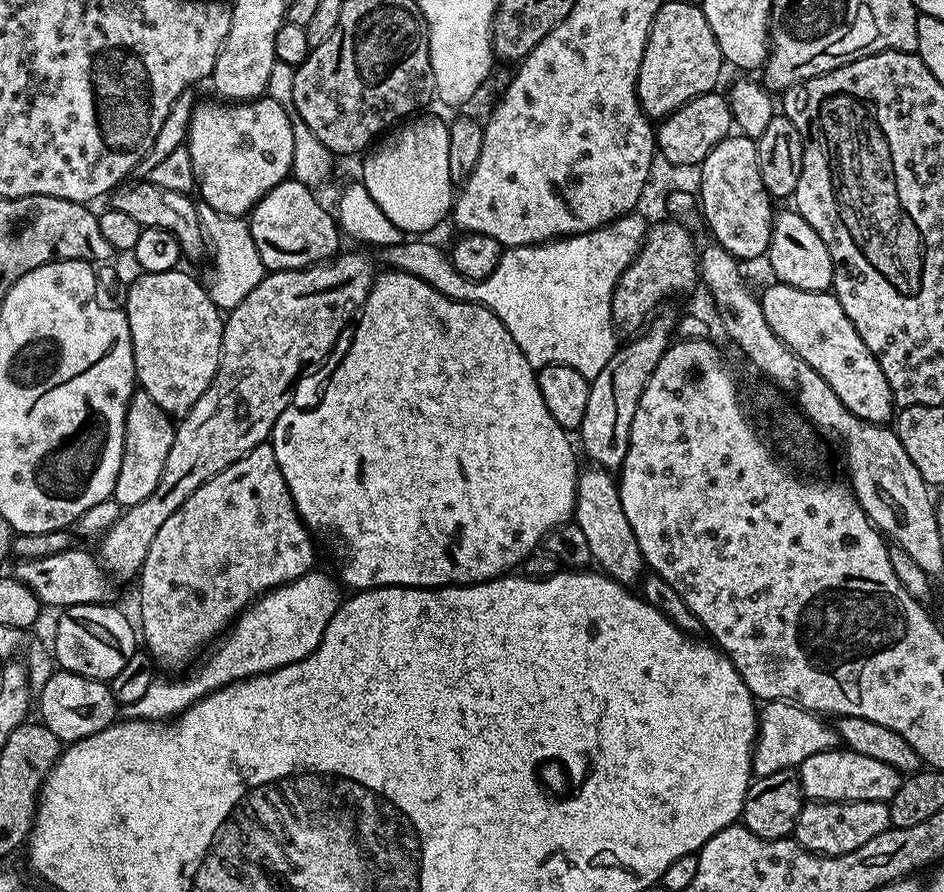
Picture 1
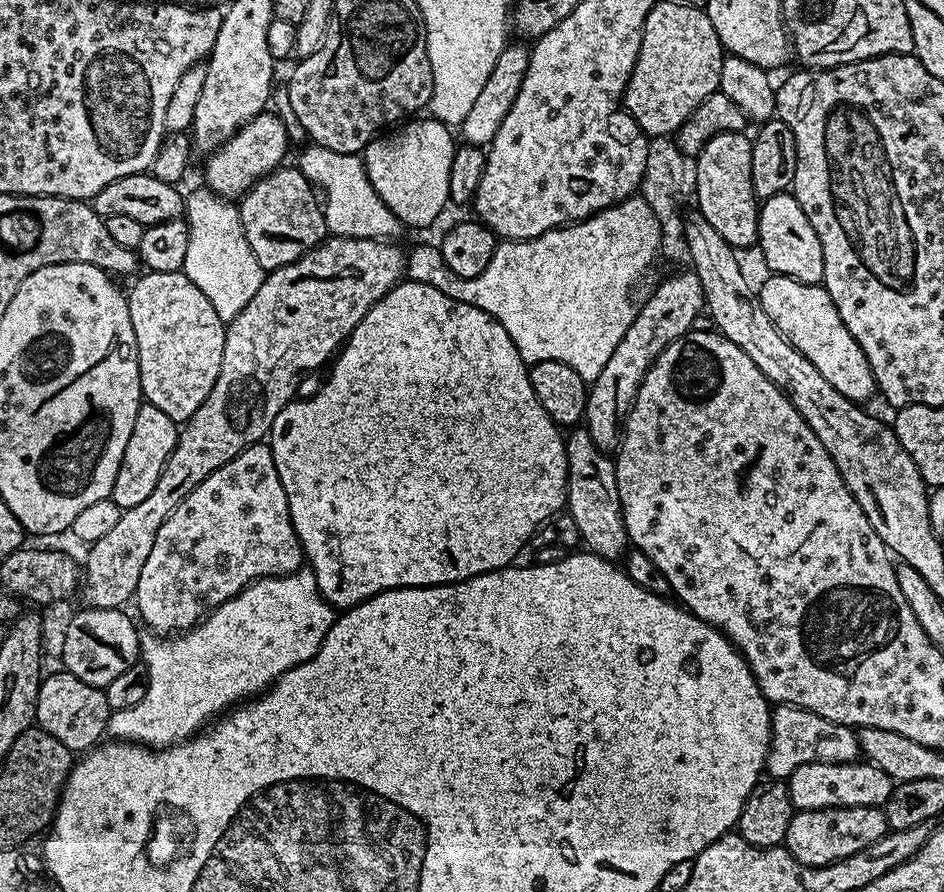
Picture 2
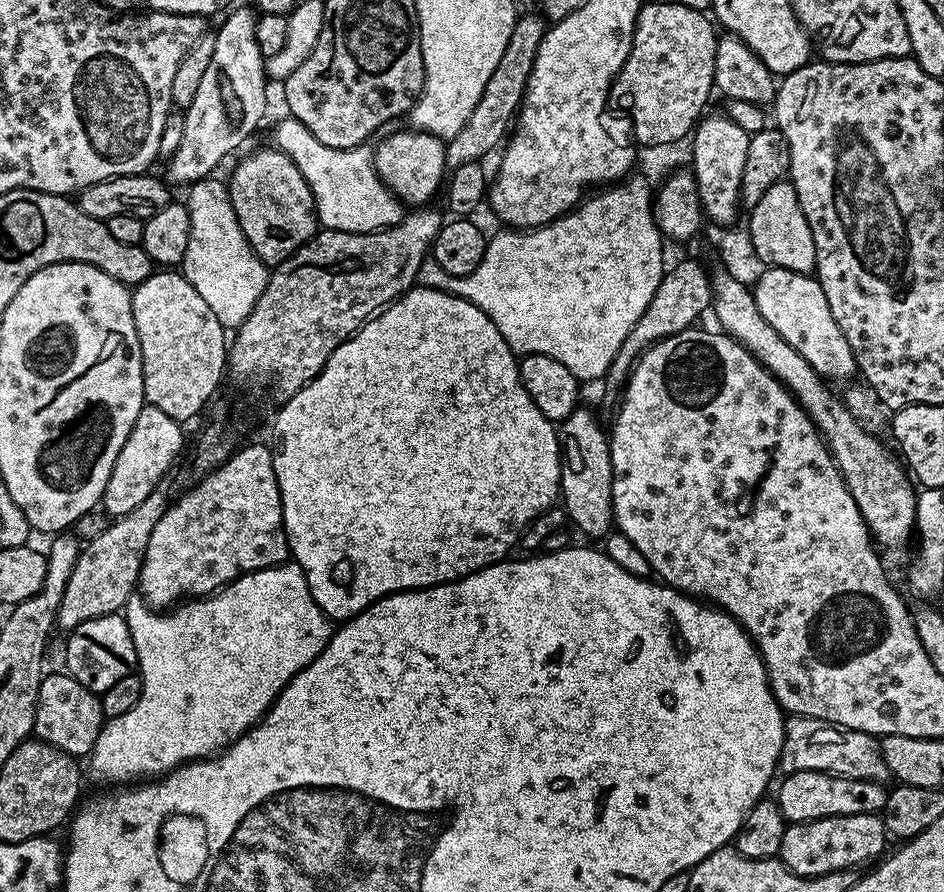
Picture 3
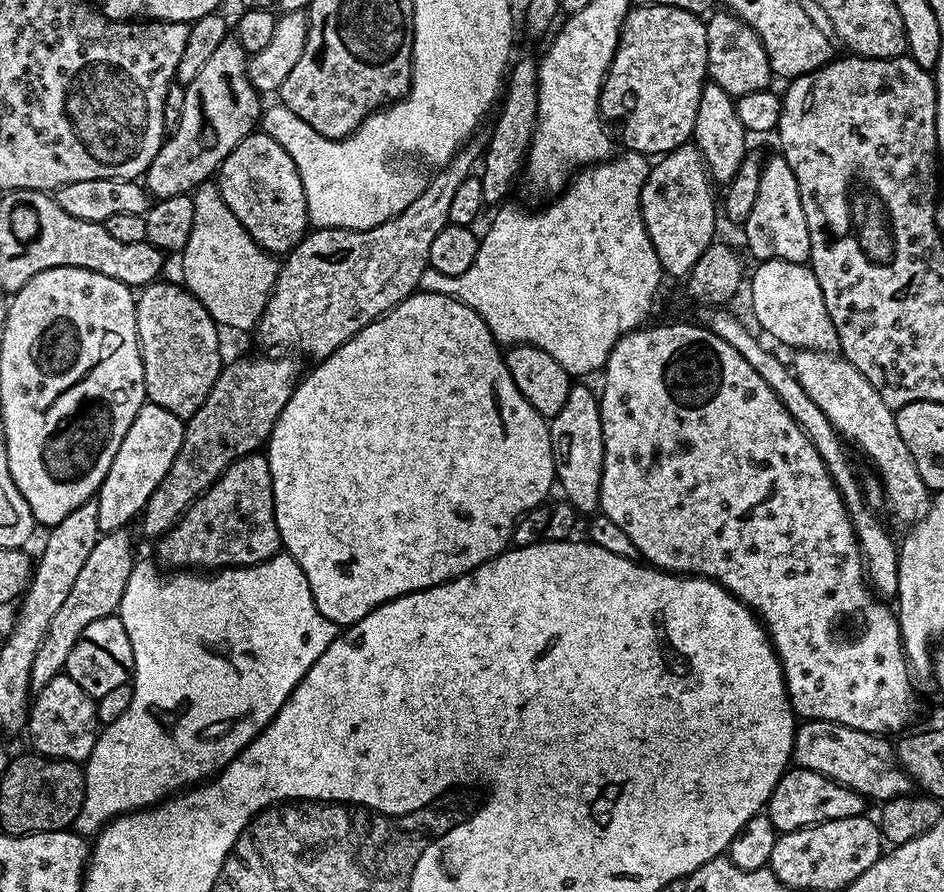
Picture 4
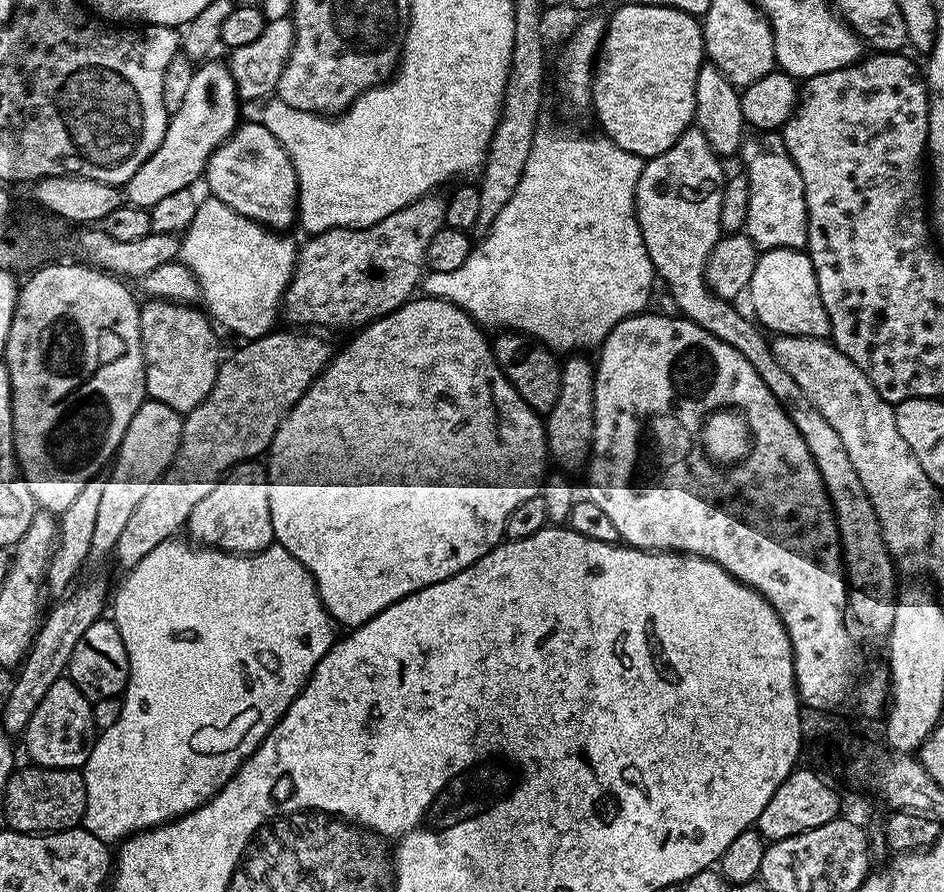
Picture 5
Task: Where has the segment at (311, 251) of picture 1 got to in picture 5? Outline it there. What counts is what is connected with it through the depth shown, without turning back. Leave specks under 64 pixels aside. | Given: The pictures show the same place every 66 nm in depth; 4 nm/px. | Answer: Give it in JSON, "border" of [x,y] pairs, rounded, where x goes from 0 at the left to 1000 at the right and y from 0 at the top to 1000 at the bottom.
{"border":[[[274,137],[255,138],[242,156],[222,173],[216,187],[215,205],[220,205],[224,223],[239,226],[244,235],[265,244],[285,258],[302,258],[316,247],[316,204],[303,168]]]}

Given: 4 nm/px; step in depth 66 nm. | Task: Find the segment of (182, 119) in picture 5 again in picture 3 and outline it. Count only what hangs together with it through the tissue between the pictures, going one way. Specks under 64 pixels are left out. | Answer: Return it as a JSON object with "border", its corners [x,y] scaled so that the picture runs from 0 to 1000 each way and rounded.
{"border":[[[264,8],[265,10],[248,9],[236,19],[236,21],[238,20],[237,28],[231,34],[228,33],[229,46],[222,74],[219,75],[218,83],[215,85],[213,94],[210,95],[210,102],[206,104],[206,114],[201,114],[201,119],[194,122],[196,149],[193,151],[193,159],[190,160],[189,168],[184,169],[182,177],[176,184],[179,197],[177,201],[183,207],[186,205],[201,209],[207,202],[224,198],[228,194],[225,192],[274,141],[275,133],[279,132],[280,124],[284,121],[286,90],[281,82],[282,65],[273,56],[271,46],[272,15],[266,8]]]}

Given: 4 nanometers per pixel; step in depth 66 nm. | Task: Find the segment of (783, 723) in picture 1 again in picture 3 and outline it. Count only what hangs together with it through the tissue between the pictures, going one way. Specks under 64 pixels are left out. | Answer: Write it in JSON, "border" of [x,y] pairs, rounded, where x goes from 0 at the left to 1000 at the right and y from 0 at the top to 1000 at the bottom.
{"border":[[[836,802],[832,806],[831,831],[824,861],[831,868],[862,863],[906,874],[936,877],[942,873],[941,860],[932,844],[932,830],[929,826],[857,803]]]}

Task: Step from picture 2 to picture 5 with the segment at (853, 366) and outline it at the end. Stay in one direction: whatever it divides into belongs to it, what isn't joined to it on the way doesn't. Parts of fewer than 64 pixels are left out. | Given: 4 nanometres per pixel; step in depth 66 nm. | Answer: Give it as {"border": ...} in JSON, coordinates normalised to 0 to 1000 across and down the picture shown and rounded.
{"border":[[[816,278],[806,281],[802,286],[799,312],[794,312],[790,332],[797,335],[797,345],[802,354],[800,358],[815,373],[870,379],[878,376],[877,353],[867,330],[862,298],[855,281],[845,278]]]}

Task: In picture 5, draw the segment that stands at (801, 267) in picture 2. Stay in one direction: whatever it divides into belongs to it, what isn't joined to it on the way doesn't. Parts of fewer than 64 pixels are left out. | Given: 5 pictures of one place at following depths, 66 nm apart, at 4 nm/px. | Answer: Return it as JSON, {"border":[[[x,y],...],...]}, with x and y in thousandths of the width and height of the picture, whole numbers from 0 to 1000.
{"border":[[[825,147],[807,148],[800,155],[789,156],[782,172],[783,178],[792,183],[790,196],[794,209],[794,235],[790,235],[787,259],[805,280],[851,279],[856,271],[856,237],[850,195],[845,195],[845,186],[841,186]]]}

